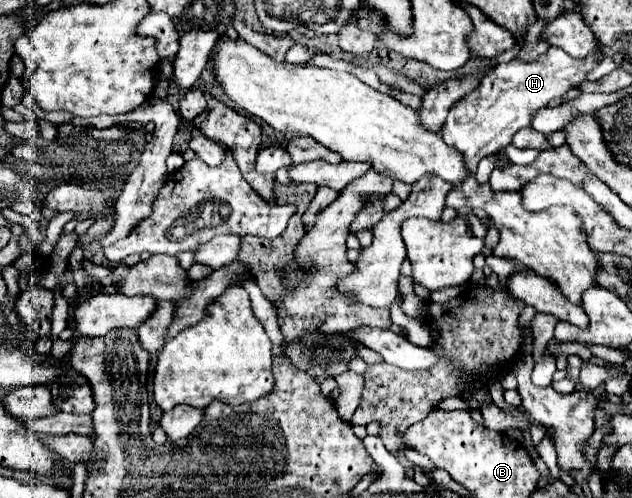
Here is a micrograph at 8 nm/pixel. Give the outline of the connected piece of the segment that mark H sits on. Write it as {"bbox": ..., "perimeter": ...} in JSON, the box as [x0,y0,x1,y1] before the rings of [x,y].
{"bbox":[440,47,602,173],"perimeter":[[[550,47],[532,63],[524,63],[518,59],[510,63],[500,63],[484,75],[484,79],[472,93],[450,107],[440,135],[444,143],[456,147],[464,155],[464,165],[468,167],[468,171],[476,173],[476,165],[480,159],[492,153],[500,153],[518,129],[530,125],[532,115],[536,115],[540,107],[548,107],[552,99],[560,99],[566,95],[566,91],[578,87],[586,79],[586,73],[590,73],[600,61],[602,55],[572,59],[566,51]]]}

